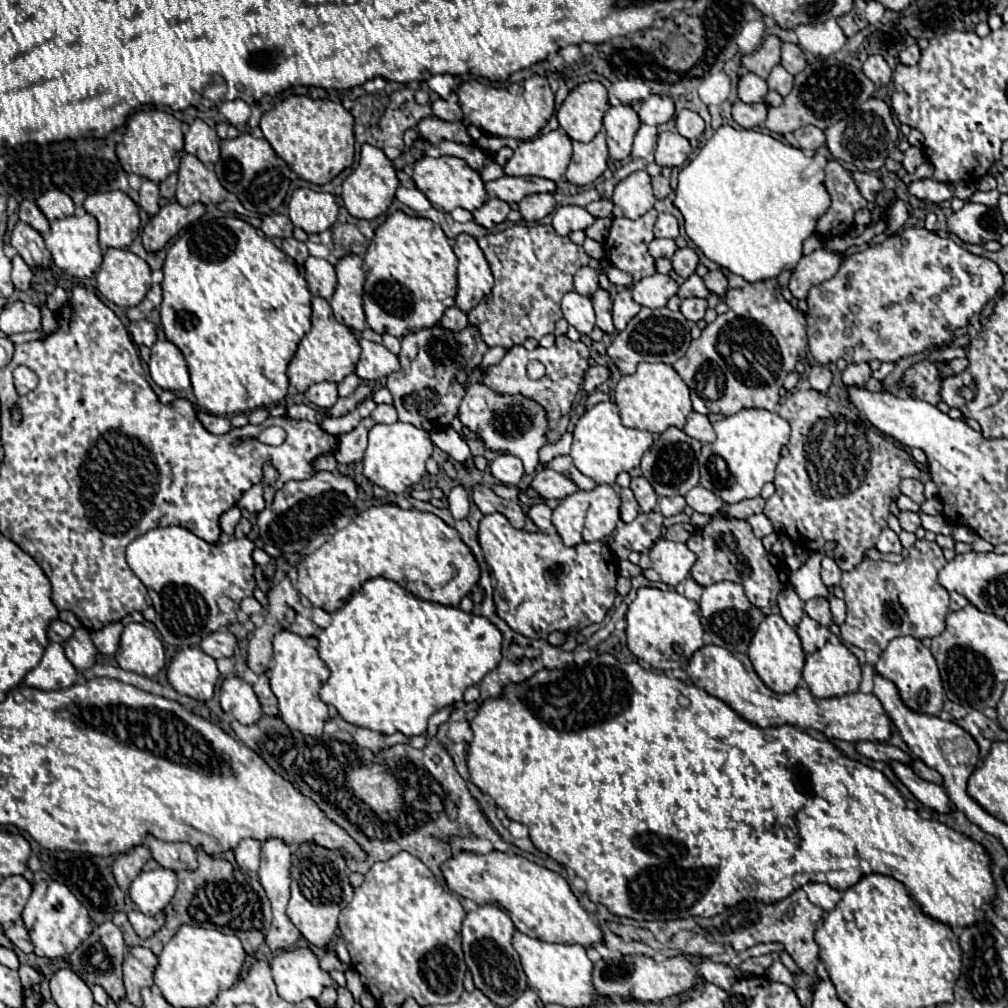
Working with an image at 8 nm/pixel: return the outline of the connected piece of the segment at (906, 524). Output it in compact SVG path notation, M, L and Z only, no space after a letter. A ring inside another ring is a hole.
M902 511L898 515L898 521L900 521L902 529L910 531L910 533L914 533L920 527L920 517L918 517L918 513L912 513L912 511Z

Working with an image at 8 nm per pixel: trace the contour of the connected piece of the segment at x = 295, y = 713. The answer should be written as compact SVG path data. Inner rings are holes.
M282 631L274 637L274 659L270 665L272 667L268 669L268 679L278 699L280 719L292 731L300 731L302 735L310 737L320 737L328 721L328 705L320 699L318 691L330 677L330 671L324 665L324 661L318 657L316 649L310 647L306 639L302 639L300 635Z

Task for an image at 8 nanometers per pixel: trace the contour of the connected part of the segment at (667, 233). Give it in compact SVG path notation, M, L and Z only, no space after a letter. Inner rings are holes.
M666 213L658 215L658 221L654 225L654 235L656 237L670 237L676 239L678 237L678 219Z

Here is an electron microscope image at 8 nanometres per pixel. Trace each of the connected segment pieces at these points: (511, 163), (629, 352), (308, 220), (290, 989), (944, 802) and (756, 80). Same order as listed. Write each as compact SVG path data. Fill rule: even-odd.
M550 131L522 141L504 165L506 175L534 175L560 181L572 159L572 139L566 133Z
M642 307L642 311L628 323L628 327L622 333L616 333L608 347L608 355L624 375L632 375L636 371L636 365L642 361L672 365L686 353L690 341L692 341L690 321L682 313L674 313L668 307L662 309Z
M296 189L288 203L288 215L294 227L306 233L324 233L338 219L338 203L332 193Z
M304 947L278 953L270 967L278 995L290 1003L318 999L322 989L334 983L330 975L320 969L316 955Z
M890 761L888 765L892 767L892 771L896 773L896 777L914 793L914 797L922 805L926 805L926 807L930 807L930 809L934 809L938 813L946 813L946 811L952 809L952 803L950 803L948 795L946 795L944 787L920 779L908 765L904 765L900 761Z
M746 73L740 77L738 97L744 103L760 103L766 99L766 93L768 93L768 85L762 77L758 77L754 73Z

